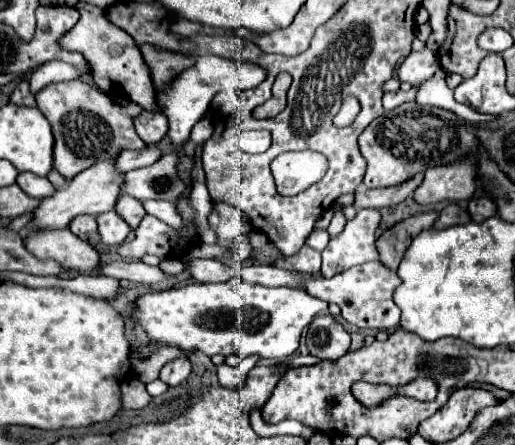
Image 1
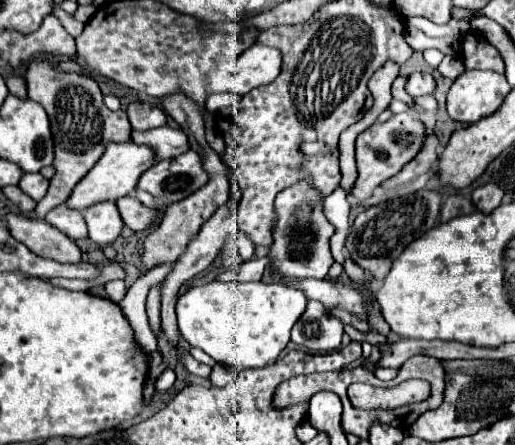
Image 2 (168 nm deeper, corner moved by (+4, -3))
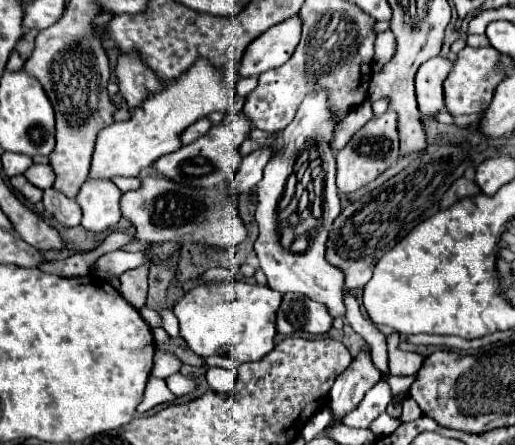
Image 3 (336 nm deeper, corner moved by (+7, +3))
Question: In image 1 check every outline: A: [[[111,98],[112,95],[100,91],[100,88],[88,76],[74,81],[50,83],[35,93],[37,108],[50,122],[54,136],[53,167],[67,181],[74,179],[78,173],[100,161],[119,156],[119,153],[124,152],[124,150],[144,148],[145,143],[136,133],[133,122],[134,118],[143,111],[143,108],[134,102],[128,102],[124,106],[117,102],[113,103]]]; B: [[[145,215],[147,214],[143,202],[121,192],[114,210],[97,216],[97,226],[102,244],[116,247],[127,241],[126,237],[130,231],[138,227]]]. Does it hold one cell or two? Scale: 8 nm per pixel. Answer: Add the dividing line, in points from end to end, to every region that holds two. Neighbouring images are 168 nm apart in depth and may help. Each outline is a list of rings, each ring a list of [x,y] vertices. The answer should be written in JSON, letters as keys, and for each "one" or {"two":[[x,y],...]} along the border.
{"A":"one","B":{"two":[[114,209],[122,219],[132,229]]}}

